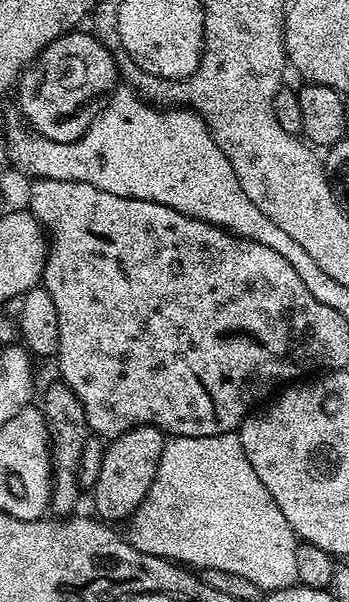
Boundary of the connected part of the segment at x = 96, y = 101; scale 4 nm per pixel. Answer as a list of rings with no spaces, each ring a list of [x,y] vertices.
[[[93,33],[61,34],[22,71],[16,87],[17,113],[34,133],[48,140],[71,142],[96,120],[120,82],[118,65],[109,48]]]

